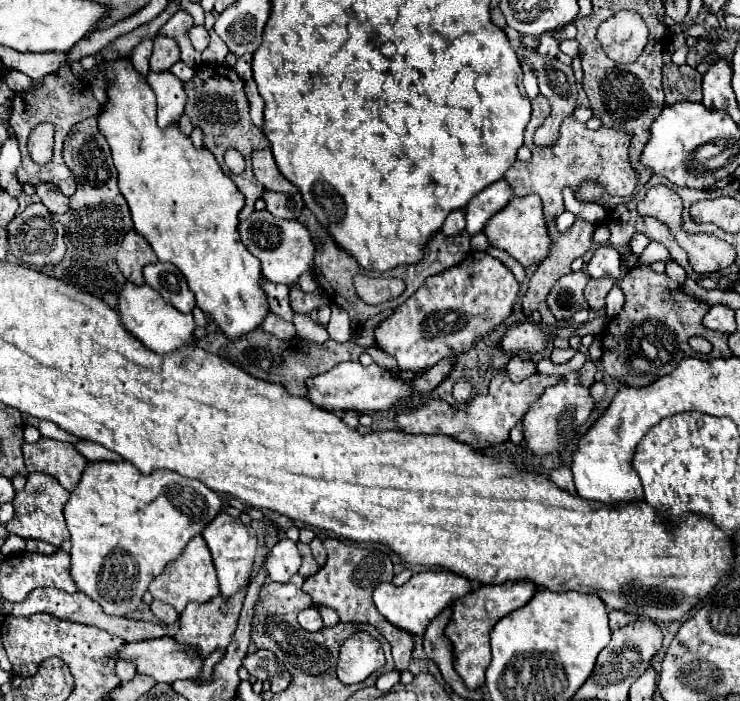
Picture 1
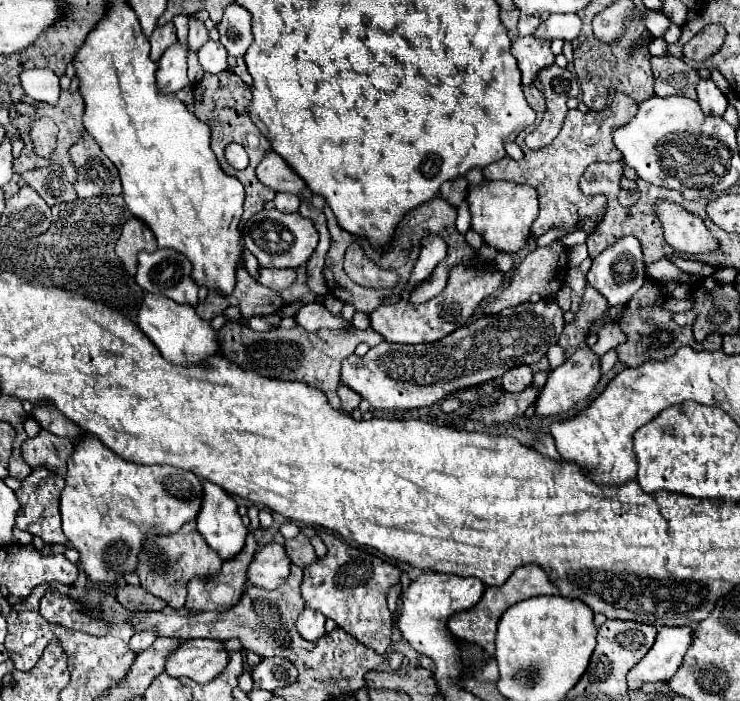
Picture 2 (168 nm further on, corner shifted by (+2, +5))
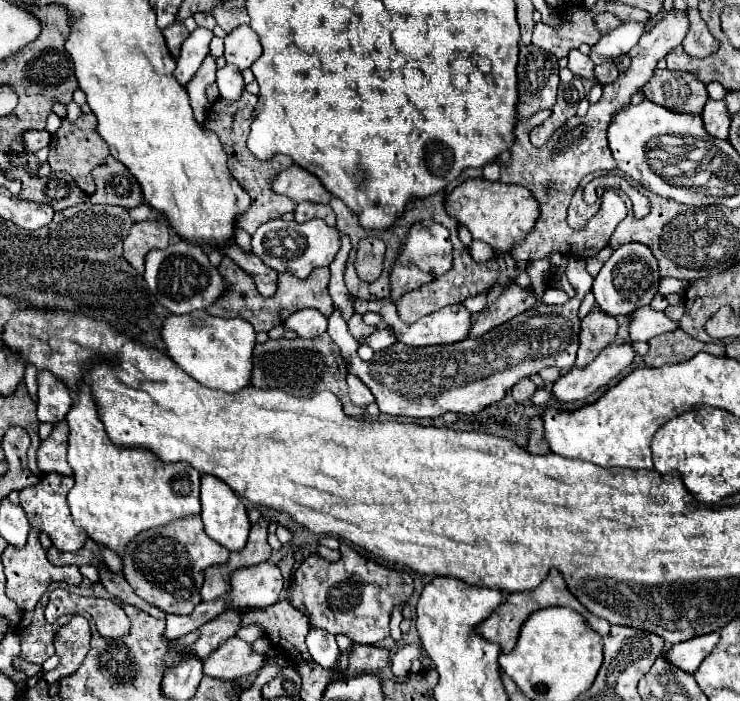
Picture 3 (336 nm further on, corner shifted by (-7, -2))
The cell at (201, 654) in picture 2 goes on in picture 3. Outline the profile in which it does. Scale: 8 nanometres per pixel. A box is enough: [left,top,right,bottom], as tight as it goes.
[203,637,265,679]

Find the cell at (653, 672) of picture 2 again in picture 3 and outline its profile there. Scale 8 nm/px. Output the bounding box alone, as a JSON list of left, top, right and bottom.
[665,633,719,673]

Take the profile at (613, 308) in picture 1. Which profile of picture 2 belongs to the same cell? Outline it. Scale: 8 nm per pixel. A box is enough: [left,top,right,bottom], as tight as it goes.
[586,236,646,306]

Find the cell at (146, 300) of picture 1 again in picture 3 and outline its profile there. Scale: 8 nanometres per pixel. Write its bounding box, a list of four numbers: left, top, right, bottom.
[161,311,255,393]

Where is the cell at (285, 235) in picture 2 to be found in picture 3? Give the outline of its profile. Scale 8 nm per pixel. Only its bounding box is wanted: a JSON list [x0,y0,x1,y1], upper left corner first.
[253,219,339,279]

